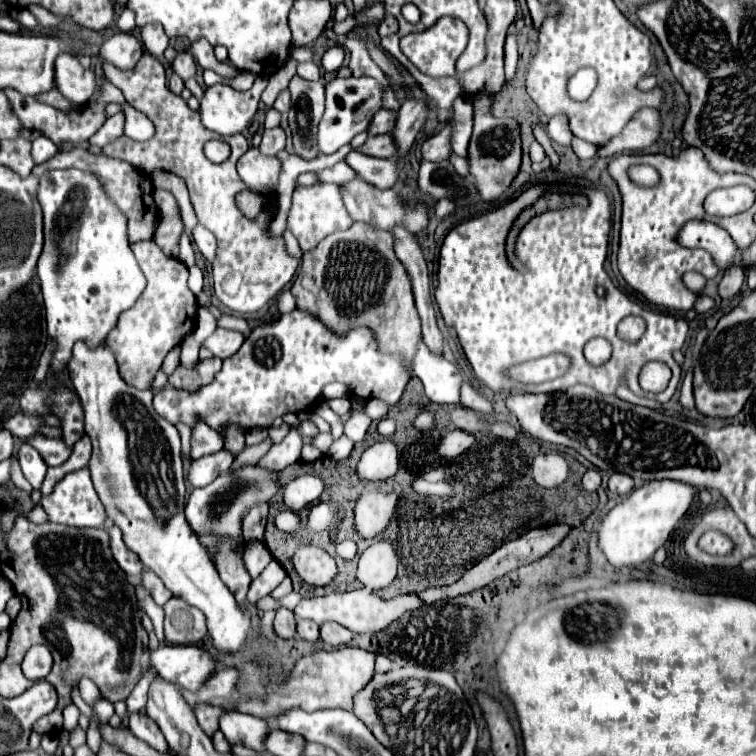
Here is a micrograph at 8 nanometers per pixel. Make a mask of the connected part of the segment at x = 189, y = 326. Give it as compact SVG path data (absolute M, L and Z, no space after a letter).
M153 240L135 242L131 244L131 250L147 278L147 288L129 310L121 312L113 332L107 336L107 342L115 352L123 380L137 389L150 389L167 352L181 344L193 330L195 320L189 312L197 310L197 298L187 286L187 266L181 260L165 256Z

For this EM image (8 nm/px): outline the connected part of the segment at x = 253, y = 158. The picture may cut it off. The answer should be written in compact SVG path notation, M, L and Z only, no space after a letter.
M249 148L241 160L237 162L237 172L253 190L271 190L277 192L277 178L281 172L281 164L277 158L261 156L257 148Z

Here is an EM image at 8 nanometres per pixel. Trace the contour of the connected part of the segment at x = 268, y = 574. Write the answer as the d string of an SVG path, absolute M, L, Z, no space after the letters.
M271 560L269 566L251 582L251 588L249 588L249 602L255 604L259 598L267 596L269 592L273 592L277 588L277 584L285 578L285 568L277 562L277 560Z

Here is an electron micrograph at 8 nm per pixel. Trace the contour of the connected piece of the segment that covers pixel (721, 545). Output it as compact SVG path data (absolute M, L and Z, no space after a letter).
M710 530L701 536L699 546L709 554L727 554L733 548L729 538L714 530Z

